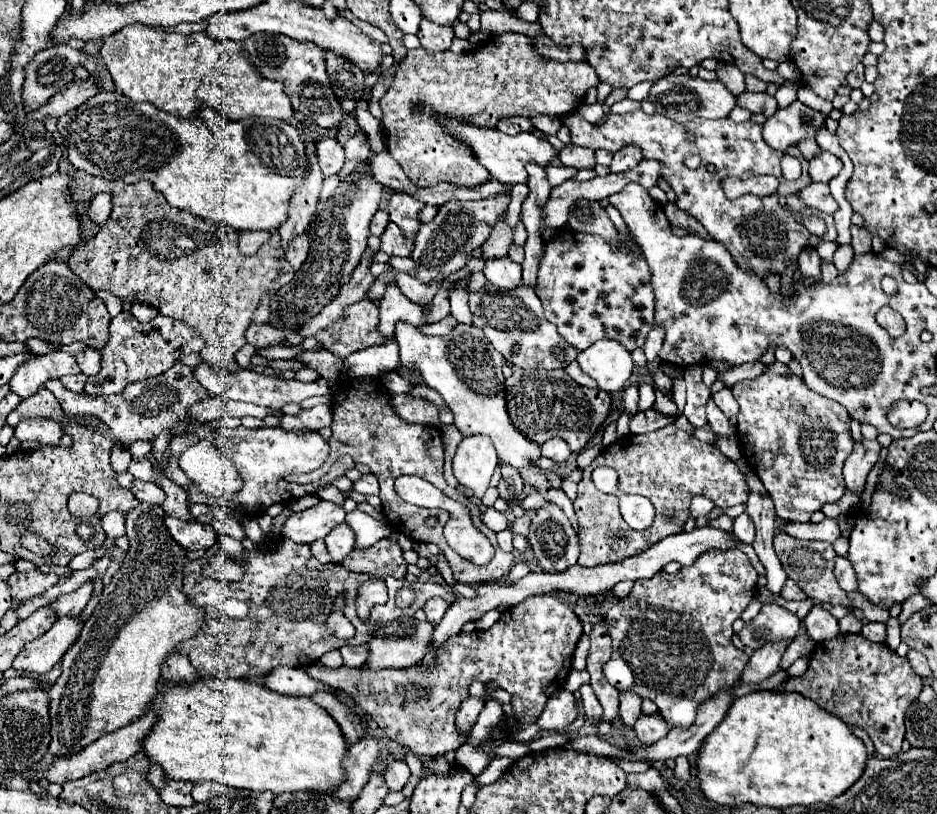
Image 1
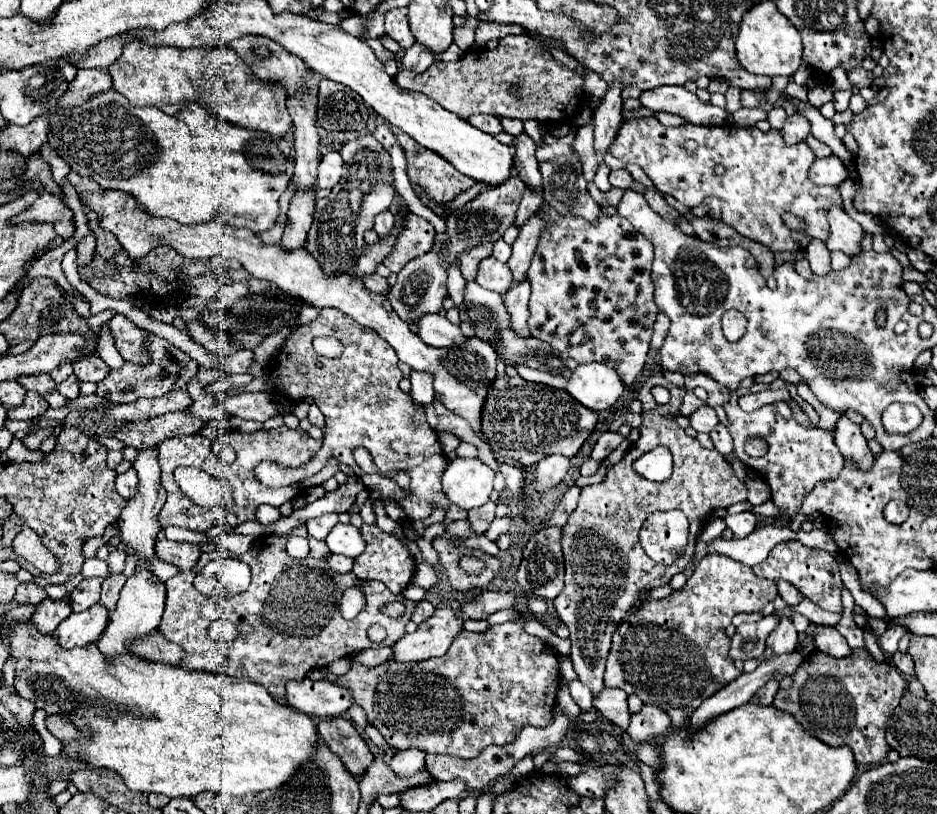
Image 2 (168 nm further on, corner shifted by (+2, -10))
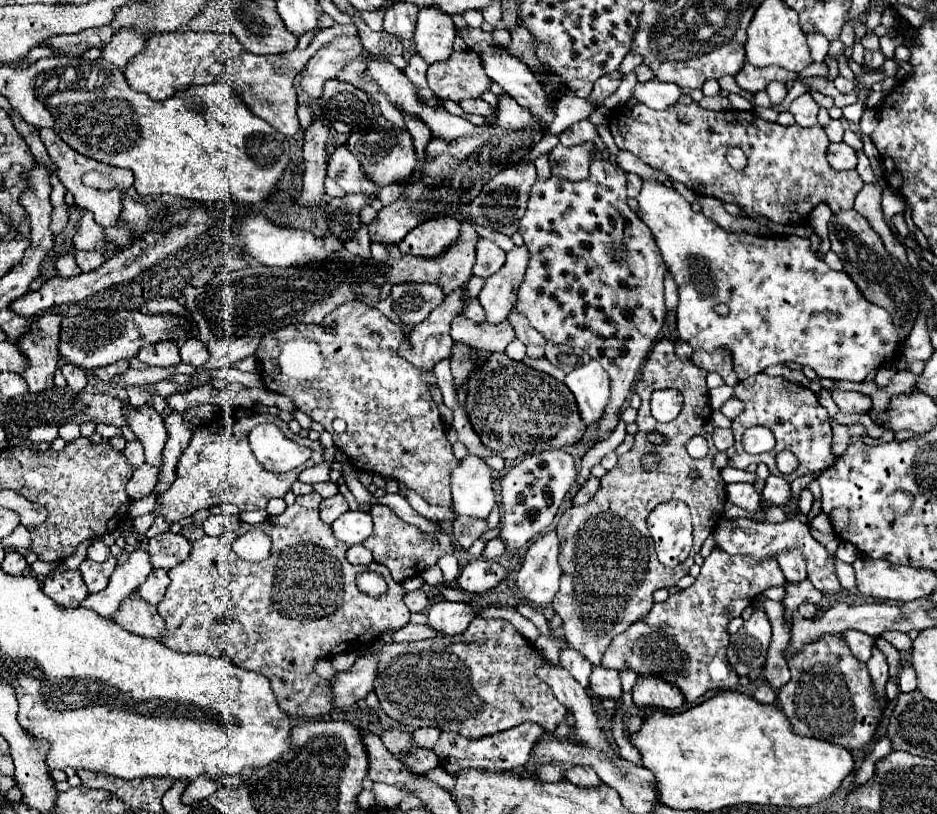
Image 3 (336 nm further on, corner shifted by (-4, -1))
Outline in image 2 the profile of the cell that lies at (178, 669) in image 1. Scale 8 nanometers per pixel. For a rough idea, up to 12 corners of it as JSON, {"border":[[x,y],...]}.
{"border":[[155,632],[135,642],[133,652],[147,662],[179,666],[177,644]]}

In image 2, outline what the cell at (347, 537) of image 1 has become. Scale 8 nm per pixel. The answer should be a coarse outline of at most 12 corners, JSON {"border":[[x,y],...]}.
{"border":[[337,524],[325,542],[333,554],[357,558],[365,550],[361,532]]}

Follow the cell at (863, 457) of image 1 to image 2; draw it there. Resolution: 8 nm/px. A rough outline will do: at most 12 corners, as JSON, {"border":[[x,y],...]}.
{"border":[[837,420],[835,444],[857,470],[873,466],[873,452],[857,424]]}

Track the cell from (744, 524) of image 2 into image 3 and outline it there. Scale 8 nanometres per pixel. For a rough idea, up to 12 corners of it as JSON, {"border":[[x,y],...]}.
{"border":[[753,483],[727,485],[731,503],[751,511],[761,507]]}

